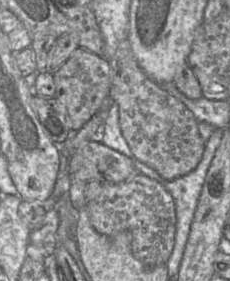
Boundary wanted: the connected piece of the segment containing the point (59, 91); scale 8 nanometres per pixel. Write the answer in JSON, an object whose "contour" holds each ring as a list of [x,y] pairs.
{"contour":[[[78,46],[67,61],[52,71],[55,98],[64,106],[72,131],[79,130],[101,108],[109,96],[111,69],[107,59]]]}

